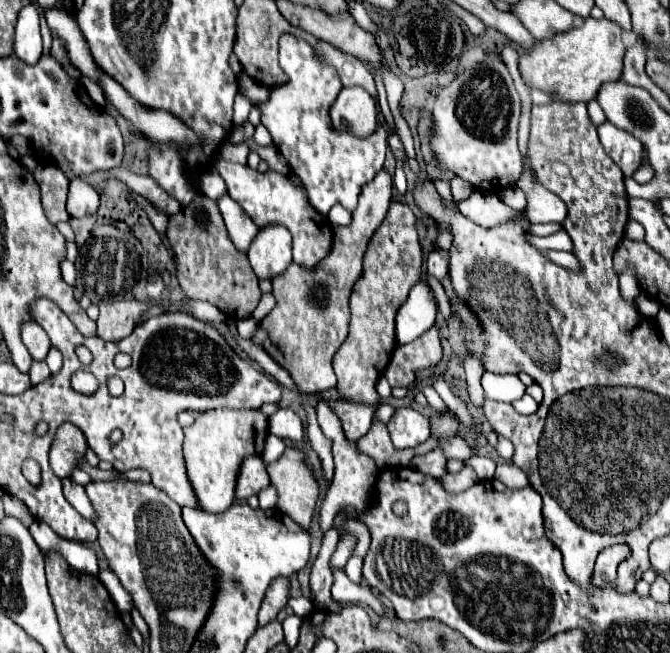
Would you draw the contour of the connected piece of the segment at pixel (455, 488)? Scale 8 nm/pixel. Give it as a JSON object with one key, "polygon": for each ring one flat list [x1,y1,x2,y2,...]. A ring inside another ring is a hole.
{"polygon":[[463,468,461,472,457,474,449,474,449,476,443,476,439,478,441,486,449,492,449,494,457,494,457,492,463,492,467,488,471,488,475,482,477,482,477,474,471,470,471,468]]}

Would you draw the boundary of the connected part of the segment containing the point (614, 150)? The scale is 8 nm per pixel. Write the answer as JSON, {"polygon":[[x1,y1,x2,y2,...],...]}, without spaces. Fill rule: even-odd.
{"polygon":[[609,122,597,126,597,132,607,156,623,170,625,176,633,176,641,168,641,142,637,142,635,136,629,136,629,132]]}

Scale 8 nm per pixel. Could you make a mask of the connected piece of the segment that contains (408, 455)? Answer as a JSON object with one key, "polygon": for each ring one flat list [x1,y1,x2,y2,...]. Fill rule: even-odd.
{"polygon":[[373,422,371,430,361,438,357,440,357,446,361,448,361,452,369,454,375,464,379,468,393,468,393,466,407,466,409,460,415,456,415,454,421,454,421,452,429,452,437,446,437,440,429,438,425,444,419,444,415,450,405,450,405,452,397,452,389,440,389,434,387,434,387,428,383,422]]}

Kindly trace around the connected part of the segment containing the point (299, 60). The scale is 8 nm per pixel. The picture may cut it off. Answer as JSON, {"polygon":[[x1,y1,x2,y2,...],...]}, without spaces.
{"polygon":[[289,34,281,36,279,64,289,76,289,82,273,88,269,100,257,104,261,124,271,132,277,150,289,160,293,174,305,186,309,204,313,204,317,212,327,216,329,208,335,204,353,212,361,188,383,168,387,132,379,126,371,136,355,138,347,132,337,132,329,124,329,106,343,86,333,66,315,60,315,50,309,42]]}

